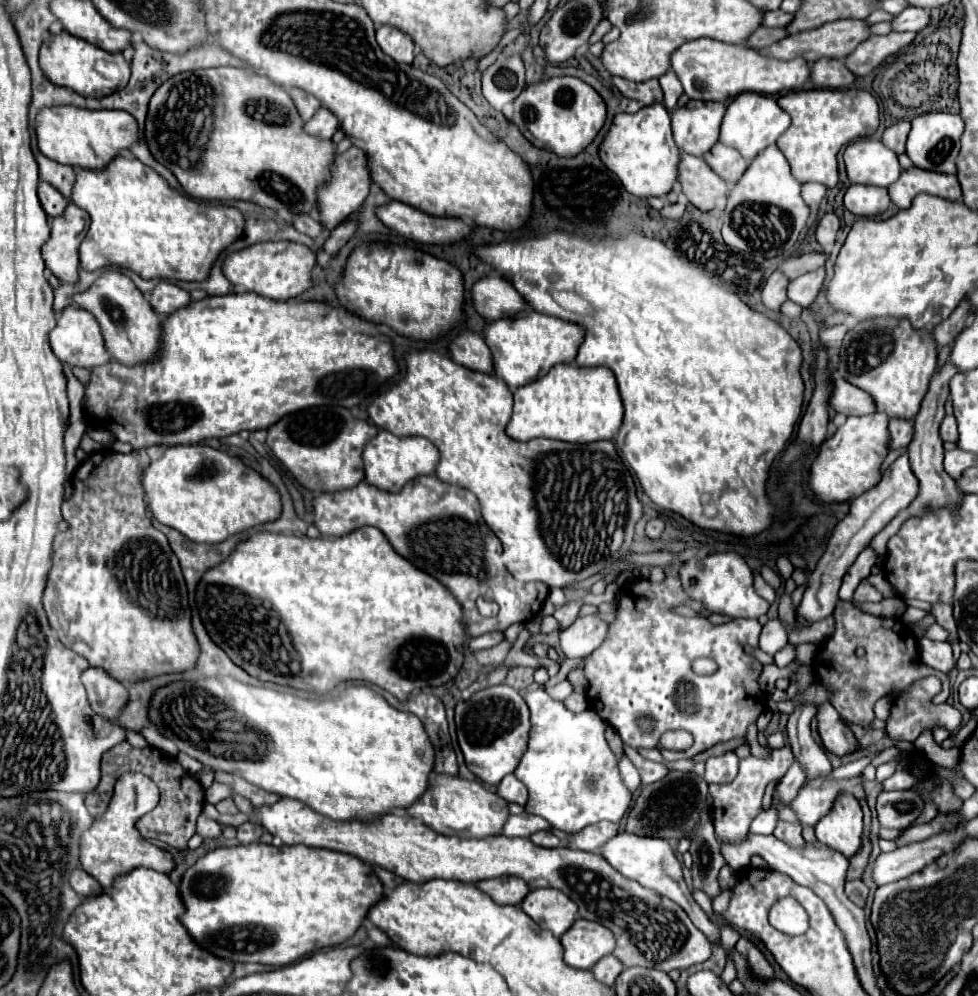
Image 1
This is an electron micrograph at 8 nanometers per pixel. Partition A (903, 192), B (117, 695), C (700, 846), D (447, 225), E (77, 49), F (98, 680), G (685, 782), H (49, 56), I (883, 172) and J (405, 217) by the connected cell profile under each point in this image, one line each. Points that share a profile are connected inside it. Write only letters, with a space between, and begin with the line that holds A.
A
B F
C G
D J
E H
I

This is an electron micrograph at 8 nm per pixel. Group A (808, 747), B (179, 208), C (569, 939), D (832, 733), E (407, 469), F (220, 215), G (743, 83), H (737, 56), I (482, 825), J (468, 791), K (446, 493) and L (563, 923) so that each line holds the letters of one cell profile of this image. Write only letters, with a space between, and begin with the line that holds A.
A
B F
C
D
E
G H
I J
K
L

